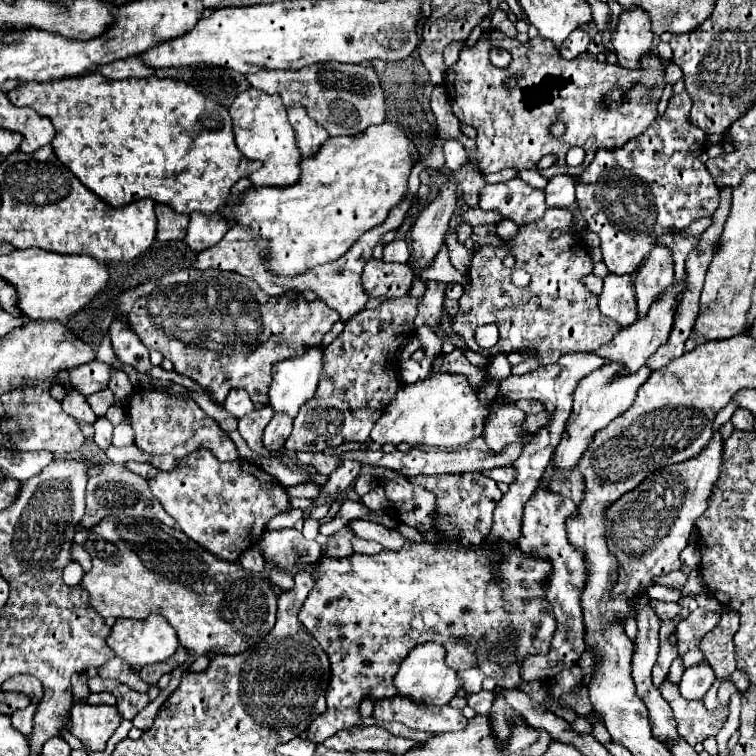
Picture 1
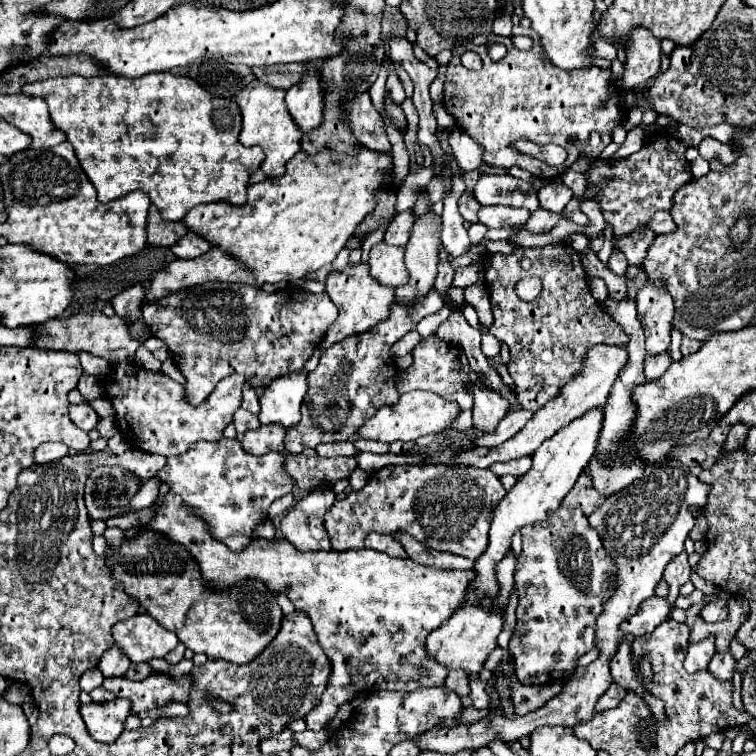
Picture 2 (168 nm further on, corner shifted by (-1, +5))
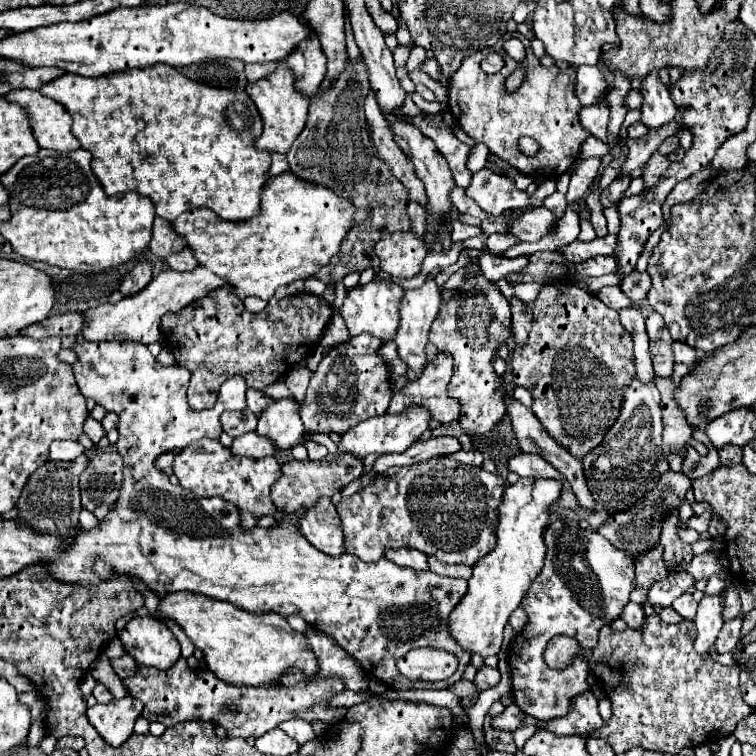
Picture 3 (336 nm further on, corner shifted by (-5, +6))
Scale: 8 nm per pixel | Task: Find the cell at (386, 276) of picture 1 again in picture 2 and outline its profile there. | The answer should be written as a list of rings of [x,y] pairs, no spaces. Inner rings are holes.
[[[379,242],[369,252],[369,268],[371,276],[391,288],[397,288],[409,280],[409,272],[403,264],[403,248],[389,246],[385,242]]]

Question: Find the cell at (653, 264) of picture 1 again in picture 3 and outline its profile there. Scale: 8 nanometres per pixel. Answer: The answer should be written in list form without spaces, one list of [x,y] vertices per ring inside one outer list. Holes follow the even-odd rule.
[[[651,311],[647,317],[647,333],[649,333],[649,353],[653,361],[653,369],[657,377],[671,377],[673,373],[673,339],[669,329],[665,329],[665,321],[657,311]]]

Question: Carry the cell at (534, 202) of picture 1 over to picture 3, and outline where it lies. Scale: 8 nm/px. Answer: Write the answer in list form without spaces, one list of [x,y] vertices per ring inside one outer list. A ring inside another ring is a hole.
[[[491,169],[477,171],[465,193],[489,215],[501,215],[507,209],[525,209],[531,205],[527,191],[515,189],[511,177]]]

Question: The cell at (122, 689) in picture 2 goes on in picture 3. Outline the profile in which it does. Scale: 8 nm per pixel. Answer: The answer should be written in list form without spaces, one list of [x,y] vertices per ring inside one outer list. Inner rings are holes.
[[[181,657],[173,667],[161,671],[161,669],[145,669],[143,665],[139,667],[139,673],[129,677],[129,679],[123,679],[123,685],[127,689],[127,693],[131,697],[137,697],[143,701],[143,717],[149,719],[149,721],[161,721],[163,725],[167,727],[173,727],[181,721],[213,721],[213,723],[219,723],[227,729],[227,735],[229,737],[261,737],[263,733],[267,733],[269,729],[275,729],[279,727],[283,721],[289,721],[289,719],[303,719],[303,721],[323,721],[327,725],[333,725],[333,723],[339,722],[343,719],[347,713],[347,708],[335,708],[331,707],[331,699],[335,695],[339,695],[345,687],[341,685],[341,681],[337,681],[337,677],[331,677],[331,679],[315,679],[311,683],[297,683],[293,687],[233,687],[231,683],[225,683],[221,681],[213,671],[209,671],[207,667],[203,667],[203,673],[199,669],[191,669],[187,665],[187,661]]]

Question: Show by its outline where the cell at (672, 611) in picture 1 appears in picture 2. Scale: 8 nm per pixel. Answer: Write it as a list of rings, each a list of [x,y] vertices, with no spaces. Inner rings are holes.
[[[657,596],[647,598],[645,602],[641,602],[637,614],[621,624],[623,640],[625,640],[627,634],[631,634],[635,638],[651,634],[667,618],[669,618],[669,604],[667,604],[667,600],[665,598],[657,598]]]

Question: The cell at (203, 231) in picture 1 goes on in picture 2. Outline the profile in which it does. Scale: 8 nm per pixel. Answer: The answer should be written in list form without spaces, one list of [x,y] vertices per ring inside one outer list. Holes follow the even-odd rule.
[[[193,232],[185,234],[185,238],[181,238],[181,242],[177,242],[177,244],[171,248],[171,252],[173,252],[177,258],[183,258],[183,260],[197,258],[197,256],[209,252],[209,250],[211,250],[209,242],[205,242],[205,238],[197,236],[197,234],[193,234]]]

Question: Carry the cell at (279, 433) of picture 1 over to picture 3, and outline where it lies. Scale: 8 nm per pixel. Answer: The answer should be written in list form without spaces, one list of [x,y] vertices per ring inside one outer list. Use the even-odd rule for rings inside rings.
[[[249,431],[245,435],[235,437],[233,445],[231,445],[233,453],[243,455],[243,457],[253,457],[253,459],[261,459],[267,455],[273,455],[277,451],[277,445],[273,439],[257,435],[255,431]]]

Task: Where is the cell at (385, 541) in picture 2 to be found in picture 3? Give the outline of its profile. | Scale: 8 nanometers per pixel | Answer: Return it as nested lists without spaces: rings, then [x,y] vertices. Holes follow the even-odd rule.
[[[387,549],[385,557],[401,567],[411,567],[411,569],[427,569],[427,555],[417,551],[417,549]]]

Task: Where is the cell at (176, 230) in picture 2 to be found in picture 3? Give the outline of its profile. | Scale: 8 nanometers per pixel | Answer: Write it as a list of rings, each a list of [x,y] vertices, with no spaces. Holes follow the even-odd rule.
[[[155,217],[155,223],[153,223],[153,237],[151,237],[151,243],[149,243],[149,249],[151,253],[159,255],[159,257],[167,257],[171,253],[179,253],[181,249],[185,249],[187,241],[185,237],[181,237],[173,225],[161,217]]]

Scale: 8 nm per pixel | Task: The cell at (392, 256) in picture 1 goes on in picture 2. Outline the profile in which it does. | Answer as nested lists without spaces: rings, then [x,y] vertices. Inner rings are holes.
[[[399,212],[395,216],[395,220],[389,224],[383,242],[385,244],[393,244],[393,246],[405,246],[407,240],[409,240],[413,222],[415,222],[415,218],[413,218],[411,212]]]

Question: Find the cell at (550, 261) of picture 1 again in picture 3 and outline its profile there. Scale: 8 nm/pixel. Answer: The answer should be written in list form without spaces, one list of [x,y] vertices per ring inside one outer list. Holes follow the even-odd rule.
[[[559,281],[543,285],[533,303],[523,303],[531,313],[531,331],[525,343],[515,345],[509,355],[511,375],[515,385],[523,385],[533,395],[531,411],[549,431],[549,435],[559,441],[577,459],[585,457],[593,447],[597,447],[609,425],[617,419],[621,405],[621,389],[635,377],[635,357],[631,333],[619,323],[619,313],[607,307],[603,301],[595,299],[593,293],[579,289],[575,283]]]

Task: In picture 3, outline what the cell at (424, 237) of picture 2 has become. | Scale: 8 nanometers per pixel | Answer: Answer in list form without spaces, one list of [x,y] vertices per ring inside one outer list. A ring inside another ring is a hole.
[[[427,277],[423,287],[419,289],[407,289],[403,291],[403,297],[401,297],[401,321],[399,321],[399,329],[397,329],[397,335],[395,335],[395,343],[397,343],[397,351],[399,351],[399,357],[409,365],[409,371],[407,371],[407,377],[409,381],[413,377],[417,377],[417,373],[421,373],[421,365],[425,365],[425,345],[427,345],[427,333],[429,333],[429,327],[433,323],[433,319],[437,317],[439,313],[439,305],[441,305],[441,289],[437,287],[435,279],[433,277]]]

